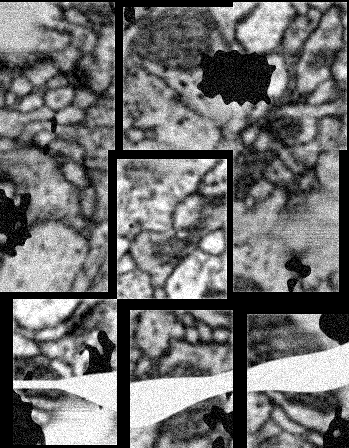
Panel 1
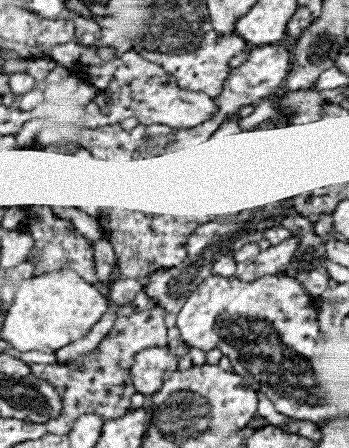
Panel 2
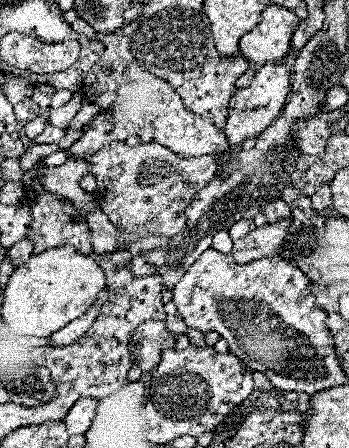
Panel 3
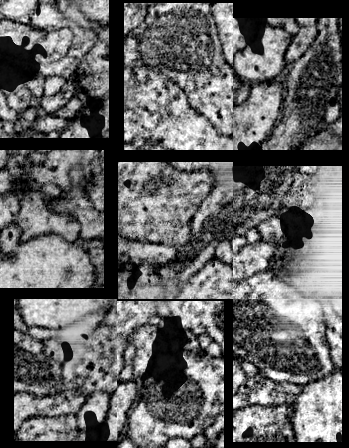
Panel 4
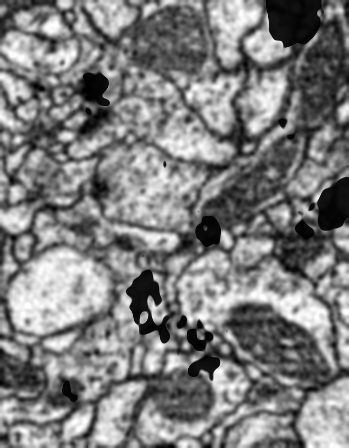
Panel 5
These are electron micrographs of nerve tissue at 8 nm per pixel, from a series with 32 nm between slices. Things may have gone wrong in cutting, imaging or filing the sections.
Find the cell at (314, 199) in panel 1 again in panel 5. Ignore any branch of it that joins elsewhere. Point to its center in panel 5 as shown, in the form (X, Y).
(345, 235)

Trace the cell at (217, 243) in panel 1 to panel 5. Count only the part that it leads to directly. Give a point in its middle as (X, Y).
(225, 240)

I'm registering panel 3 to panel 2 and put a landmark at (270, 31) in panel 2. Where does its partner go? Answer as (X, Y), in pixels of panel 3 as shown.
(272, 47)

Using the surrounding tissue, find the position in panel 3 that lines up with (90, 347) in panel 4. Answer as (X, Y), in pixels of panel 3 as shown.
(76, 355)

